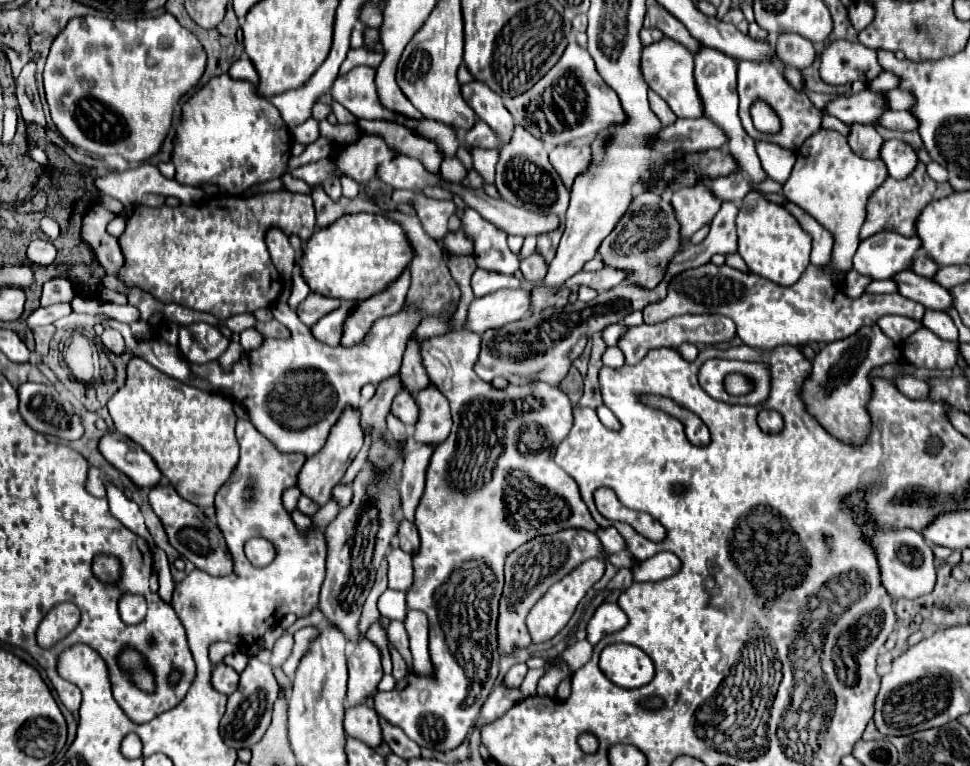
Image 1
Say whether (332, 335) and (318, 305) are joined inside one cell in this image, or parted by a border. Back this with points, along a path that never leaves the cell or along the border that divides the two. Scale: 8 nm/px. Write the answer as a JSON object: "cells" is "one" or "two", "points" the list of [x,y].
{"cells":"two","points":[[310,327],[330,312],[340,308],[344,301]]}

